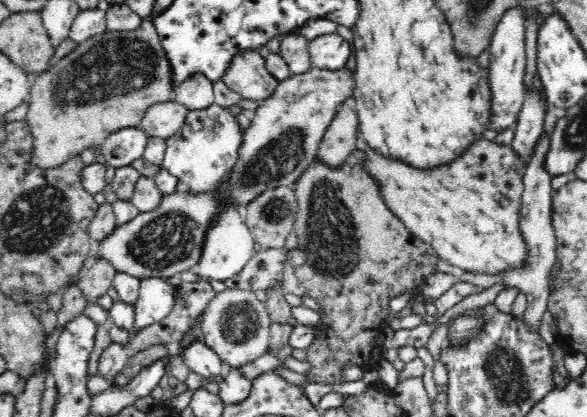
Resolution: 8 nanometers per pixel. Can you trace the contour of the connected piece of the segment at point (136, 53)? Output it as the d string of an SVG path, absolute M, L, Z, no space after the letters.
M151 16L143 18L140 25L134 31L110 31L107 30L103 34L92 36L91 38L81 41L72 51L62 56L62 59L52 62L52 67L48 70L40 72L38 77L34 79L32 86L30 86L30 93L25 101L28 109L26 109L26 117L24 122L28 123L30 128L30 136L32 136L32 151L30 151L29 165L31 167L38 167L42 169L52 169L62 167L64 163L68 163L70 159L76 159L86 150L95 150L103 145L103 142L116 131L126 127L139 127L146 109L154 103L164 103L174 99L172 88L172 68L167 60L165 51L161 46L159 35L157 34L156 26L154 26L153 18Z

